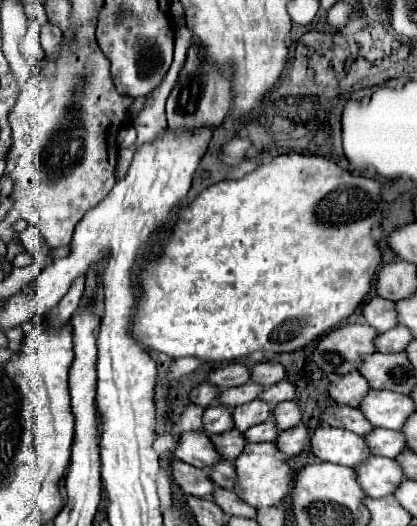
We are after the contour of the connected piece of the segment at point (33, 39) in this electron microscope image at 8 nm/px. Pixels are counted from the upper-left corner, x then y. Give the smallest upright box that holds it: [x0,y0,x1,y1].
[20,21,44,57]

